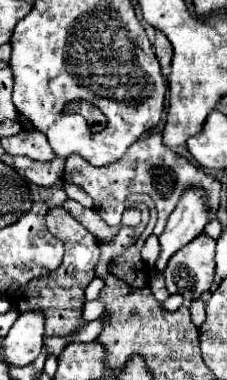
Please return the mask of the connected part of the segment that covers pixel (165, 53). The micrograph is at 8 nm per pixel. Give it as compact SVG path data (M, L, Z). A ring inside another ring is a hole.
M157 31L153 47L155 47L155 55L157 55L161 67L167 67L171 63L171 57L173 57L173 47L171 47L169 39L161 31Z

